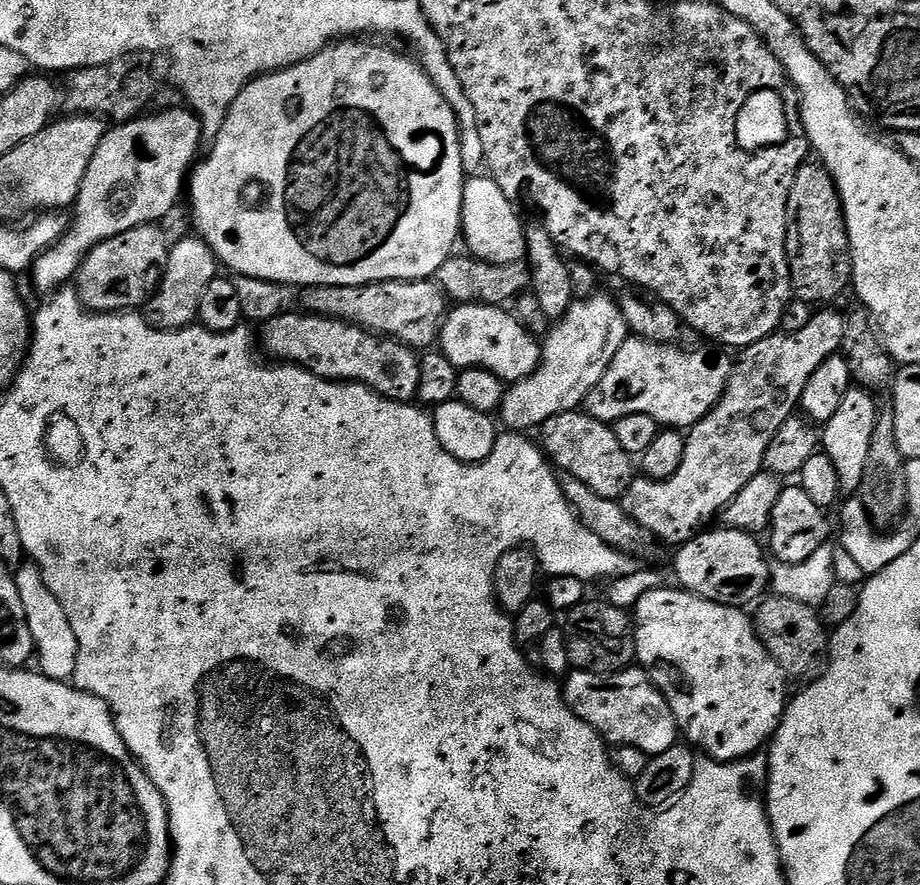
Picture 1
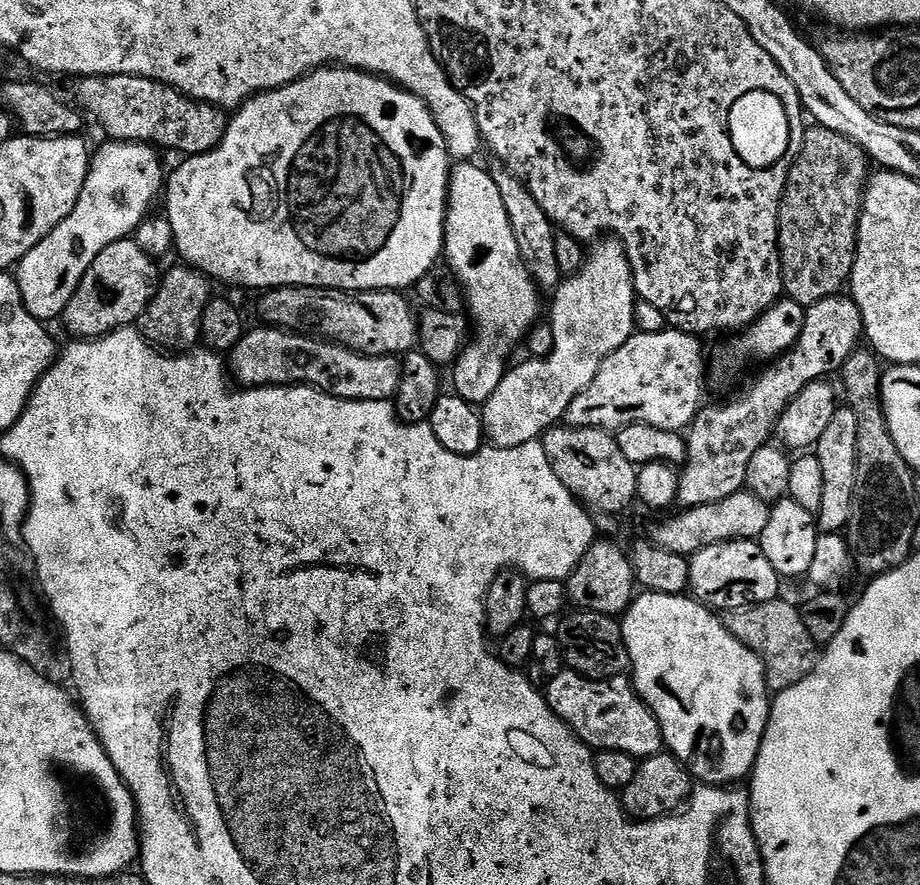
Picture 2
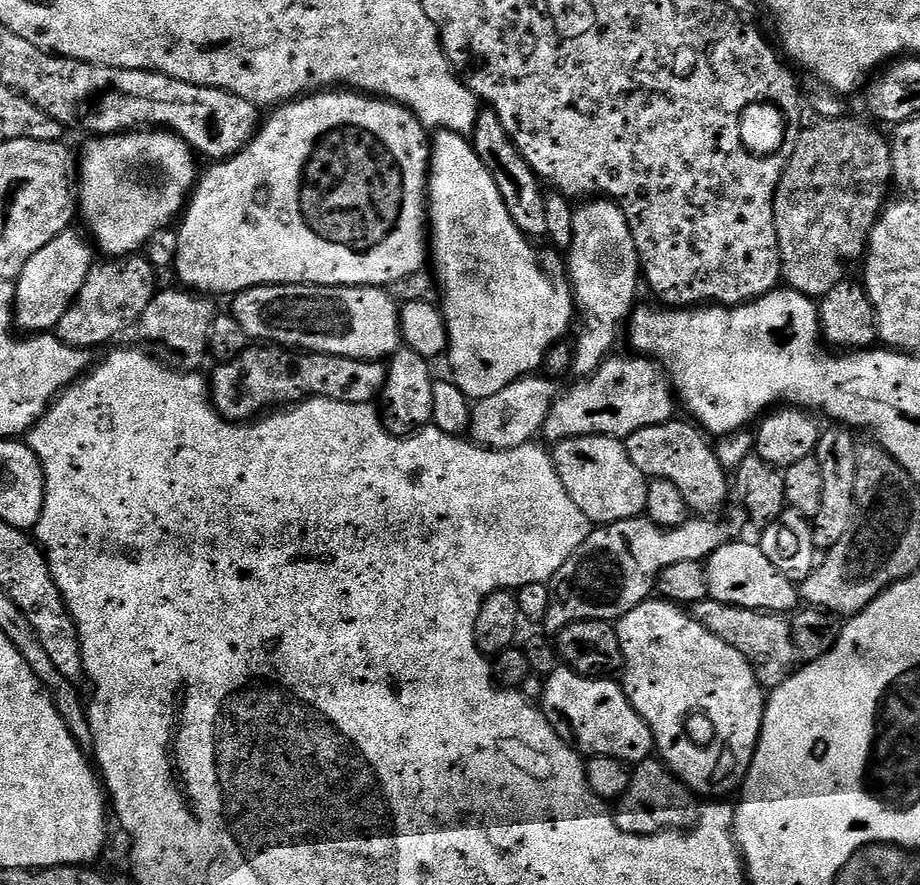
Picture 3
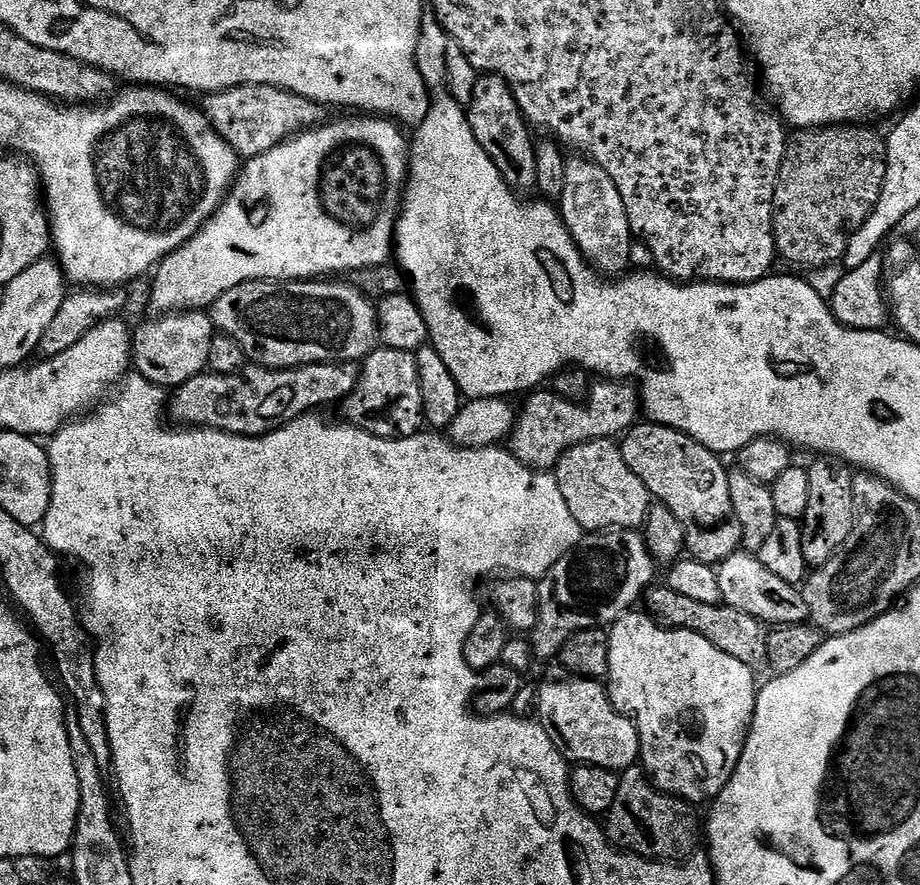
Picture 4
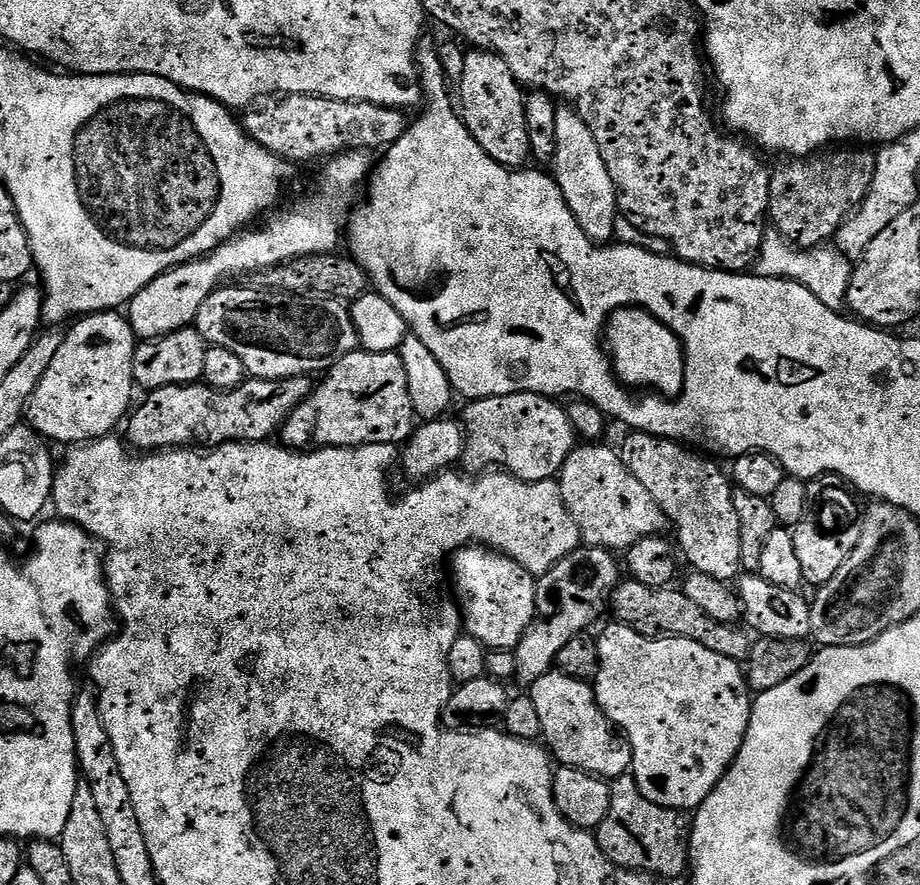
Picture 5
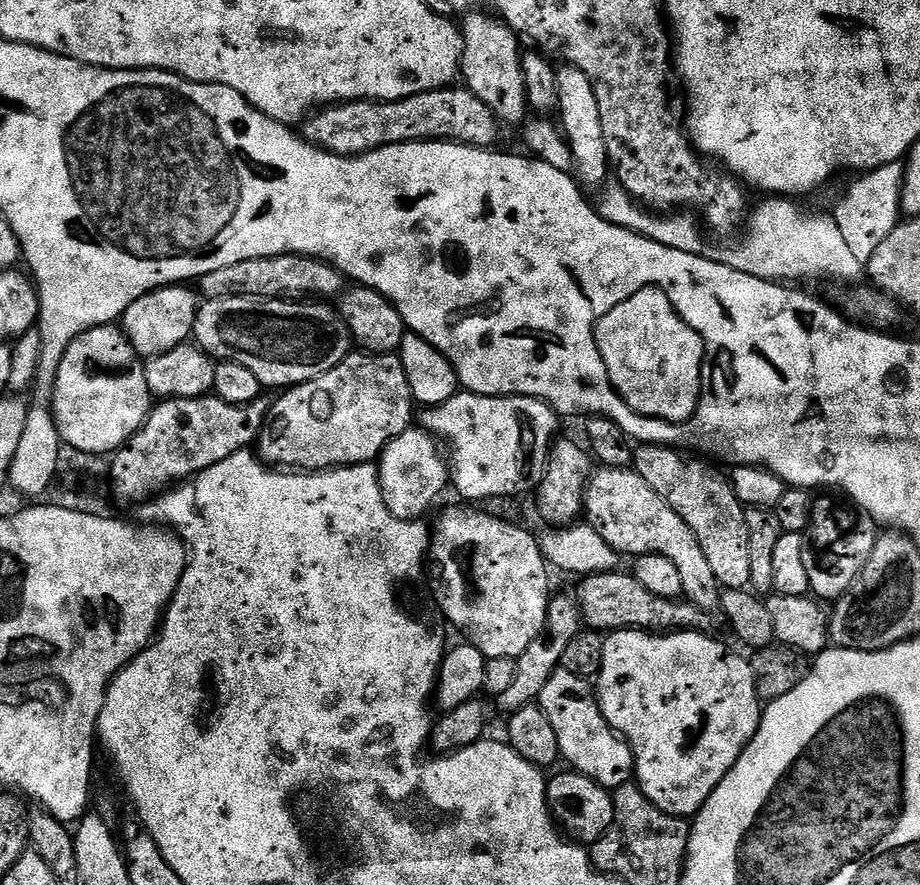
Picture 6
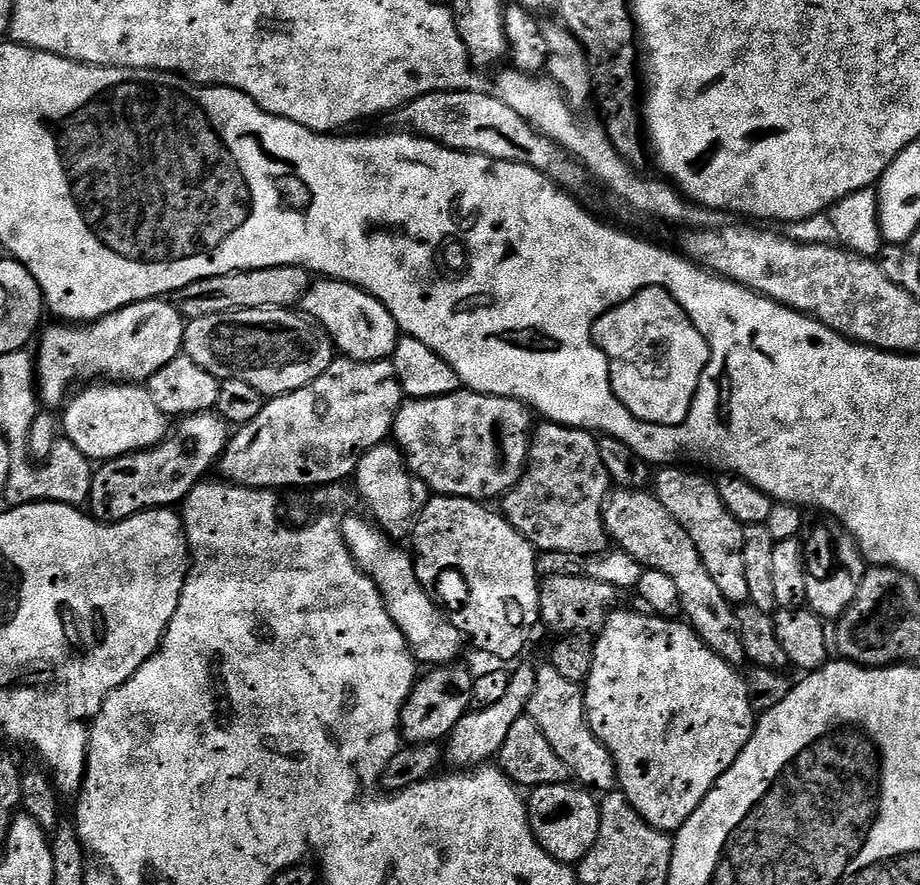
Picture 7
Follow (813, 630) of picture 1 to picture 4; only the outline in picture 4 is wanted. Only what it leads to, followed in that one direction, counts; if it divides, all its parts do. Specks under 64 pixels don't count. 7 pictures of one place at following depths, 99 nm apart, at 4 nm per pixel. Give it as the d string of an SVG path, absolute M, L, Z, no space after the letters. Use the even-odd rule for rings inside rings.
M653 586L646 593L647 611L653 620L666 628L681 628L690 630L694 634L702 634L702 638L709 640L718 650L730 654L730 658L738 658L753 670L760 670L768 664L768 636L769 625L763 624L754 614L742 614L742 610L734 610L726 603L711 604L698 602L694 598L685 598L678 594L678 590L670 590L667 586Z

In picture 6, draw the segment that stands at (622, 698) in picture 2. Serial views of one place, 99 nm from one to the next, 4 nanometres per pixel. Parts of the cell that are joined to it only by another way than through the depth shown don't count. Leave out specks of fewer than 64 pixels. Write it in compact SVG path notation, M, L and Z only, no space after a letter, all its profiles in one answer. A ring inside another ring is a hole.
M557 670L546 682L538 697L538 707L546 714L550 726L556 735L556 741L560 747L560 756L568 759L573 769L584 776L597 780L604 788L615 790L622 785L629 783L634 776L634 761L632 748L627 741L622 739L618 733L604 720L600 713L599 705L596 703L593 693L590 691L590 684L583 676L577 676L572 672Z

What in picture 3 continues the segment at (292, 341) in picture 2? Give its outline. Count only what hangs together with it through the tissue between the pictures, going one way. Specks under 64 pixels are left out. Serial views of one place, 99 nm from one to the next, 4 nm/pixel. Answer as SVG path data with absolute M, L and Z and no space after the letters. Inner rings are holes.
M250 346L238 358L215 367L210 375L210 401L219 416L233 424L252 422L269 410L283 410L314 398L372 404L375 396L377 399L383 393L388 377L388 365L382 360L342 358L275 346Z

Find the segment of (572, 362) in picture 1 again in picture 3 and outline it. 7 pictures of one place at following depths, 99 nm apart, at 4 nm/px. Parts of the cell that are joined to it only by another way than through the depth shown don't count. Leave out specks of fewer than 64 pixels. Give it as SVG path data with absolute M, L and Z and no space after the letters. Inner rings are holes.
M592 198L577 207L574 211L574 242L566 250L566 267L568 279L572 281L572 294L576 298L578 327L575 329L573 364L571 371L577 377L587 378L609 359L612 347L616 344L616 335L621 335L626 321L634 311L636 287L641 287L642 273L638 246L634 246L634 234L626 222L626 214L613 200ZM533 374L515 380L506 390L479 401L471 409L470 436L481 448L517 448L531 444L541 435L550 406L556 401L558 386L555 379Z

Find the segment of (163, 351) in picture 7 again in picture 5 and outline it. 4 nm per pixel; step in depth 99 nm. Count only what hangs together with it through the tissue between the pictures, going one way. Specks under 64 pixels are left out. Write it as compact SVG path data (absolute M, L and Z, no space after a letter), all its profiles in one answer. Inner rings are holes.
M367 151L343 152L340 156L329 159L325 163L328 165L324 168L324 177L317 182L313 196L298 201L293 208L288 208L285 212L277 211L269 215L259 225L260 232L241 231L227 240L222 247L215 248L208 256L171 268L169 272L164 272L154 278L154 282L138 290L138 294L126 305L128 321L131 322L137 337L144 342L161 340L164 336L170 336L183 328L193 327L198 318L198 310L202 310L202 302L206 302L212 292L225 282L231 281L228 279L239 272L255 274L265 268L285 264L294 258L335 253L339 249L336 247L339 246L340 240L342 244L350 213L357 203L356 187L360 183L361 187L374 171L374 160L372 164L368 156L371 155Z

